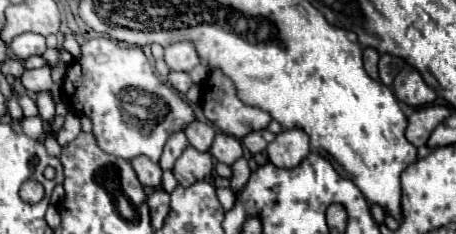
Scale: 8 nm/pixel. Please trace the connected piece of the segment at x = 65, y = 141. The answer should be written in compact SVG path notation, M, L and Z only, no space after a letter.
M67 113L65 125L61 127L61 131L57 133L57 141L61 147L67 147L77 135L81 133L81 125L79 125L79 117L75 113Z

